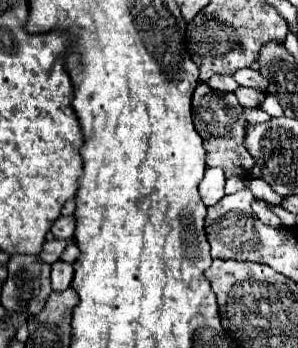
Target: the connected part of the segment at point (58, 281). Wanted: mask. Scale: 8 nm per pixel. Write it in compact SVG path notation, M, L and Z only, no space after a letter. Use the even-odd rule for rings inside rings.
M55 261L51 267L53 267L51 269L53 289L55 291L67 289L71 285L71 279L73 279L73 265L71 263L65 263L65 261Z

